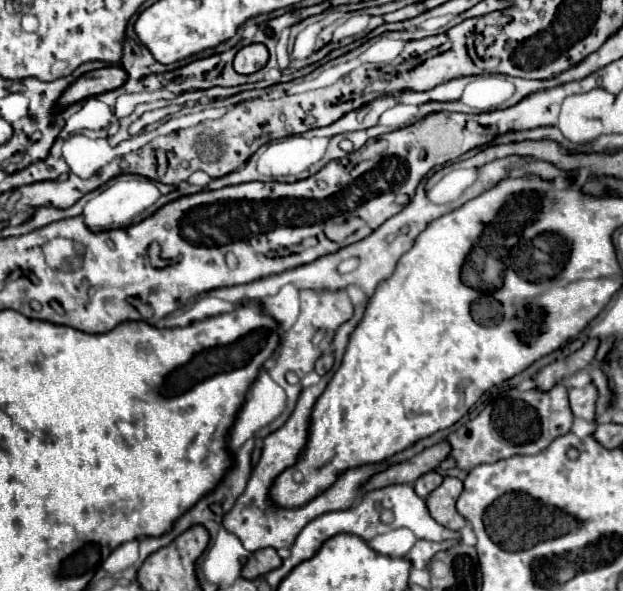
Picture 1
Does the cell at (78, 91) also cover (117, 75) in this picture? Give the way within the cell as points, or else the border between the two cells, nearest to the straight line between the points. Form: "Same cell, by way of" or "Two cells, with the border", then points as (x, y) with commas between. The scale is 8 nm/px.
Same cell, by way of (89, 83)

